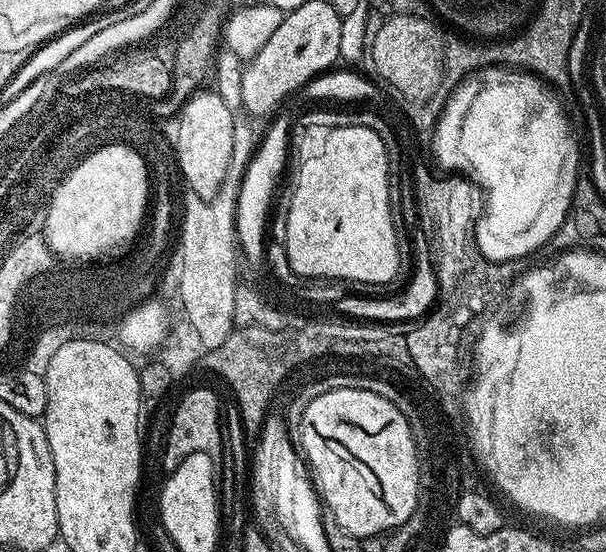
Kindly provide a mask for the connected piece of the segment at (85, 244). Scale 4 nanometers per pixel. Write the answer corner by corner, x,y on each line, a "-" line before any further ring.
121,142
119,144
113,144
106,150
100,150
100,154
92,155
88,162
82,163
81,167
78,167
77,171
73,171
62,179
59,185
59,190
52,195
52,211
50,218
50,238
51,241
55,241
63,253
99,253
107,250
107,245
112,243
121,243
121,239
125,235
130,235
132,227
137,227
137,219
139,218
139,208
145,203
145,186
144,178
145,172
143,172
143,166
141,167
141,155
137,151
125,151
126,144

